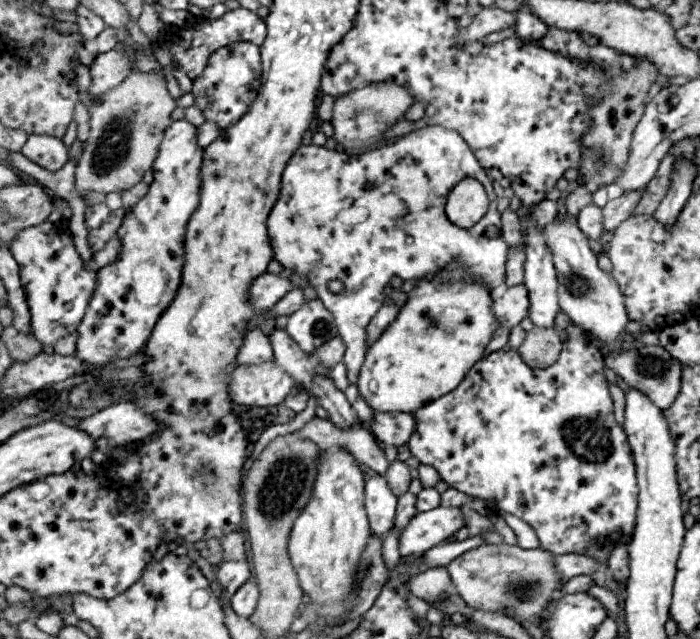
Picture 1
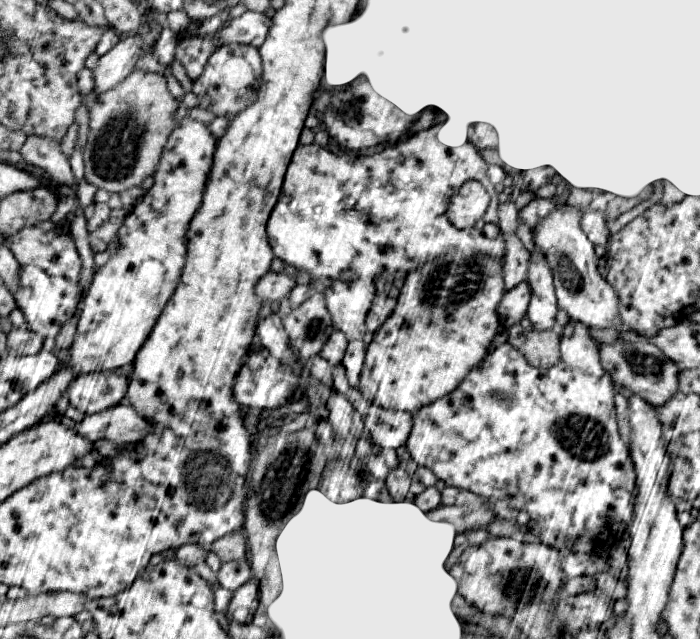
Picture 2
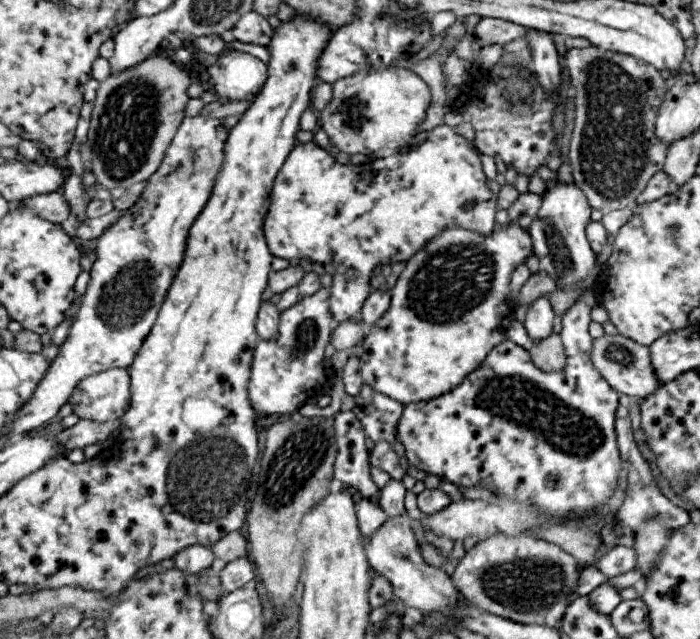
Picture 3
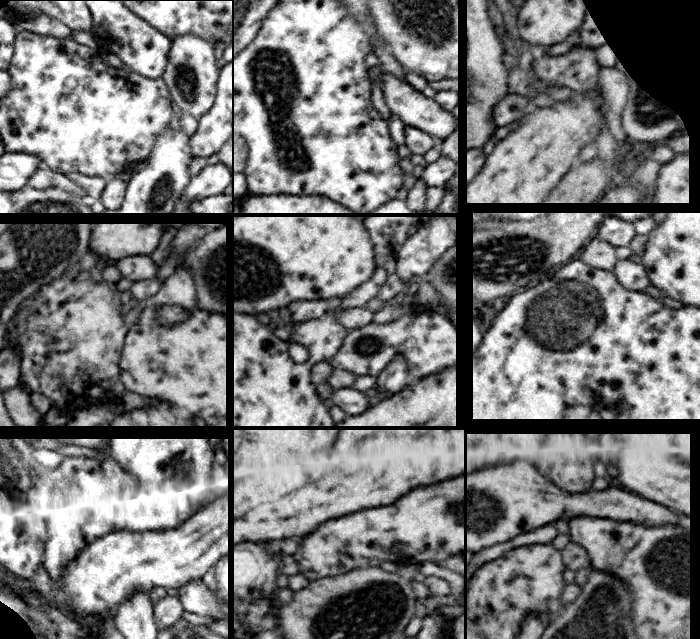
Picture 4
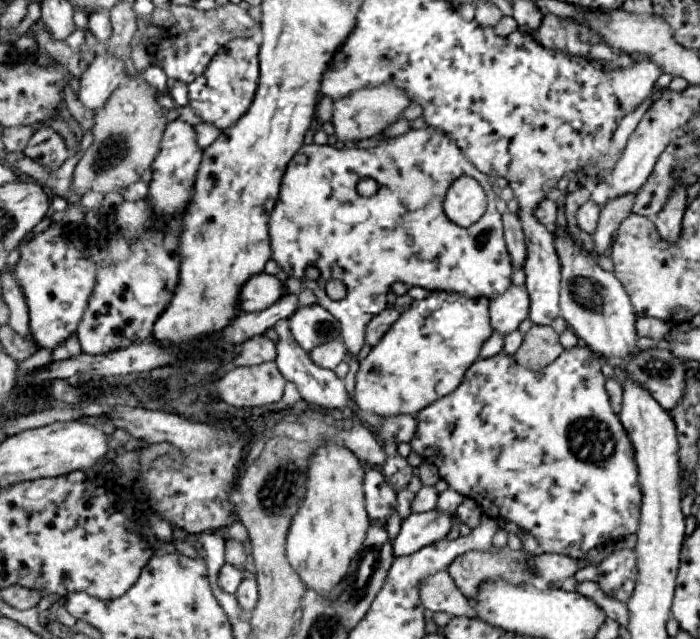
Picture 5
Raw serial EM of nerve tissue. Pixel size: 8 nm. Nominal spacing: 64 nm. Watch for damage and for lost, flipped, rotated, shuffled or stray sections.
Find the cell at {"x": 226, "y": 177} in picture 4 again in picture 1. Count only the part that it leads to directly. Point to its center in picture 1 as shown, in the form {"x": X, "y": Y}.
{"x": 523, "y": 110}

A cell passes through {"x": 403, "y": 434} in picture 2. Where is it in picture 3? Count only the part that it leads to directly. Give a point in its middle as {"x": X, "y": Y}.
{"x": 381, "y": 415}

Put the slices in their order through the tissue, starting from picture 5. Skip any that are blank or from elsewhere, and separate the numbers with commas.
5, 1, 2, 4, 3

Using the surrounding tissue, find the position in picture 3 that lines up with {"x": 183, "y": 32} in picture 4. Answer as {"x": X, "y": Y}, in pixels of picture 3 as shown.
{"x": 672, "y": 389}

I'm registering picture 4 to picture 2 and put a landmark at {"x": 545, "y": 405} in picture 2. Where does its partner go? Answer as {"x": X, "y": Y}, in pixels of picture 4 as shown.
{"x": 271, "y": 116}

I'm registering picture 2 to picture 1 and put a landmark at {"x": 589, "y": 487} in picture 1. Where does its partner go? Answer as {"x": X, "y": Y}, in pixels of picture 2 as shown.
{"x": 589, "y": 487}

